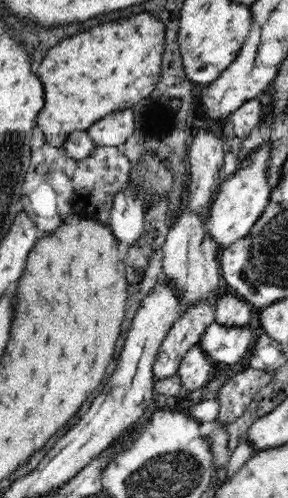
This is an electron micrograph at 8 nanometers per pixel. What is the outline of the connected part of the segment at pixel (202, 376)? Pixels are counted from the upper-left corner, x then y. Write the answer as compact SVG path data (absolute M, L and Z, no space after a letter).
M198 344L191 347L180 362L178 373L181 386L186 391L199 391L211 389L208 375L210 375L210 363L208 356Z

